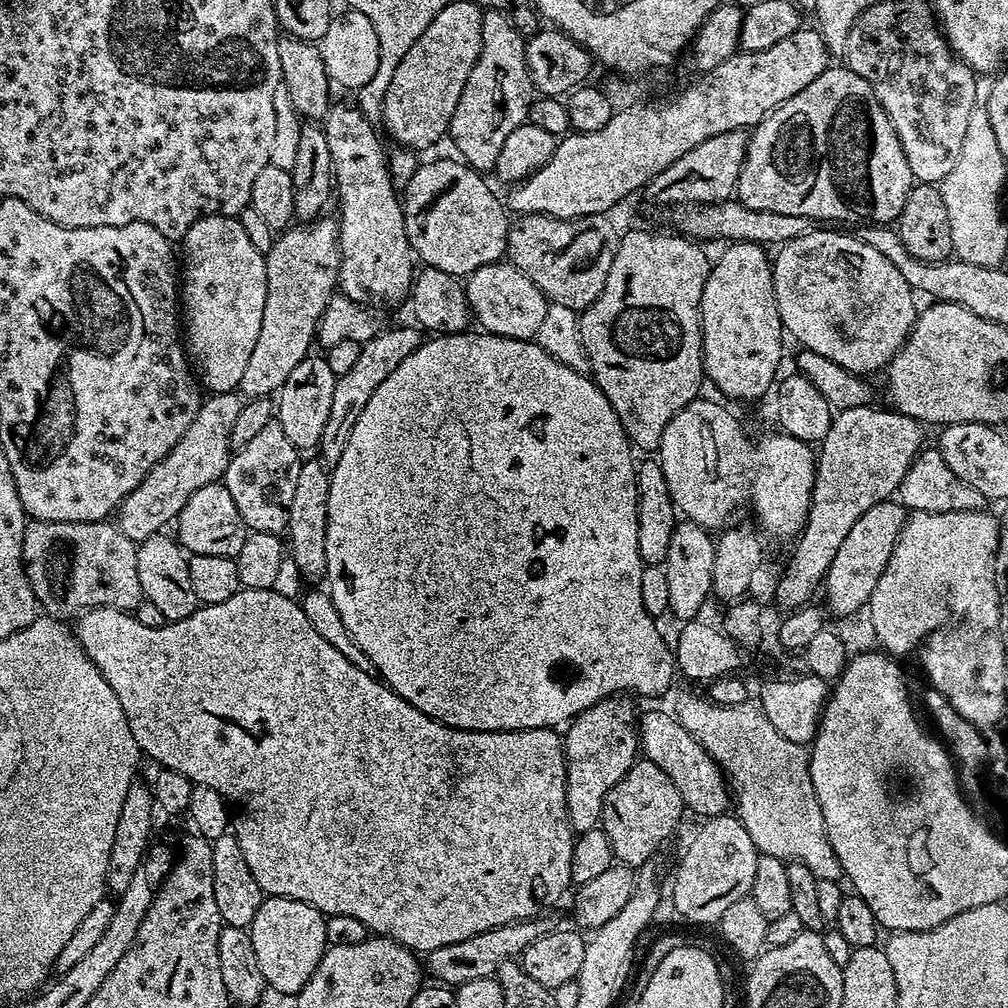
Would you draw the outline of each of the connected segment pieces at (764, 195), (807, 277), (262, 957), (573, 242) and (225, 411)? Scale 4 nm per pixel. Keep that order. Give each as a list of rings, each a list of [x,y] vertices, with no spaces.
[[[830,66],[825,72],[818,74],[818,78],[814,78],[814,82],[810,82],[810,86],[806,86],[806,90],[798,90],[798,94],[794,94],[794,98],[779,104],[762,123],[751,129],[748,137],[748,157],[744,160],[735,194],[735,199],[739,200],[742,206],[755,212],[770,210],[774,214],[798,214],[798,218],[810,218],[813,222],[833,220],[836,223],[833,225],[836,226],[848,226],[844,224],[852,224],[851,226],[891,225],[893,222],[899,221],[902,206],[914,187],[910,166],[906,163],[906,156],[902,154],[902,144],[898,142],[898,134],[894,134],[894,126],[890,126],[890,118],[886,118],[886,110],[882,110],[870,82],[866,82],[866,78],[858,78],[858,74],[851,72],[847,66],[839,67]]]
[[[813,230],[779,245],[777,252],[780,253],[772,260],[772,281],[778,314],[785,333],[789,337],[793,336],[801,349],[822,354],[822,358],[838,362],[838,366],[848,372],[867,377],[868,372],[876,372],[879,368],[881,371],[888,365],[907,340],[918,315],[917,297],[906,278],[898,274],[898,266],[894,266],[890,258],[878,254],[874,246],[866,246],[866,242],[854,234],[848,233],[847,236],[844,233],[847,231],[832,231],[836,232]]]
[[[268,896],[264,899],[262,906],[258,906],[258,914],[254,914],[250,931],[254,955],[258,957],[265,985],[288,998],[295,997],[302,986],[310,982],[310,974],[314,974],[324,956],[324,949],[329,947],[324,913],[306,902],[285,896]]]
[[[542,214],[517,215],[508,226],[507,259],[542,290],[548,301],[570,306],[570,310],[579,314],[602,294],[610,266],[614,266],[621,233],[616,232],[608,219],[604,214],[579,216],[573,220]]]
[[[239,391],[218,392],[201,403],[198,414],[194,414],[194,422],[190,422],[190,430],[178,438],[174,450],[149,470],[146,478],[142,478],[139,486],[116,509],[114,523],[126,538],[139,542],[163,533],[167,529],[164,527],[167,524],[169,527],[180,515],[194,490],[202,490],[202,486],[217,483],[223,477],[234,455],[230,442],[234,418],[238,418],[238,410],[242,410],[244,403]]]

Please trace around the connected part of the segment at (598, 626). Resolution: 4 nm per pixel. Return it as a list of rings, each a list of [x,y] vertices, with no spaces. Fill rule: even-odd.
[[[465,330],[463,332],[449,332],[436,334],[425,339],[410,354],[410,358],[402,358],[398,370],[374,390],[370,402],[362,409],[358,422],[354,422],[354,430],[350,430],[350,442],[346,442],[346,450],[342,450],[342,458],[331,465],[329,478],[329,520],[326,526],[326,588],[332,594],[334,606],[338,606],[338,615],[350,630],[350,638],[358,642],[362,654],[370,658],[373,669],[378,673],[388,687],[393,688],[410,706],[422,710],[430,718],[442,722],[447,728],[461,728],[467,732],[517,732],[531,728],[556,728],[567,725],[581,716],[590,706],[607,696],[631,694],[639,696],[660,696],[672,684],[672,679],[678,676],[676,658],[673,649],[664,641],[657,621],[650,614],[646,614],[646,606],[642,606],[642,570],[646,567],[643,558],[638,554],[638,490],[636,489],[637,461],[632,461],[634,449],[628,443],[628,435],[624,432],[622,422],[610,406],[606,394],[597,386],[591,375],[574,370],[566,366],[558,358],[546,354],[542,346],[535,339],[519,340],[505,336],[493,336],[491,332],[483,330]]]

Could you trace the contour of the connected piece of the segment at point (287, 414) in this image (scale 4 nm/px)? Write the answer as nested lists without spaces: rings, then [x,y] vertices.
[[[309,354],[302,362],[298,362],[298,366],[294,366],[294,371],[281,386],[278,399],[274,404],[275,419],[282,426],[286,438],[290,438],[290,442],[294,442],[297,450],[319,449],[322,429],[326,427],[326,418],[330,418],[330,405],[334,399],[337,376],[334,374],[334,370],[330,370],[325,357],[316,355]]]

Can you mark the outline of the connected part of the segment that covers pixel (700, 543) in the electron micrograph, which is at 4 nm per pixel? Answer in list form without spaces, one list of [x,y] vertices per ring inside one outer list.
[[[681,519],[670,538],[670,554],[662,565],[666,574],[666,586],[670,589],[669,613],[680,622],[692,621],[701,615],[704,603],[712,596],[714,578],[714,550],[716,541],[709,529],[698,526],[692,520]]]

